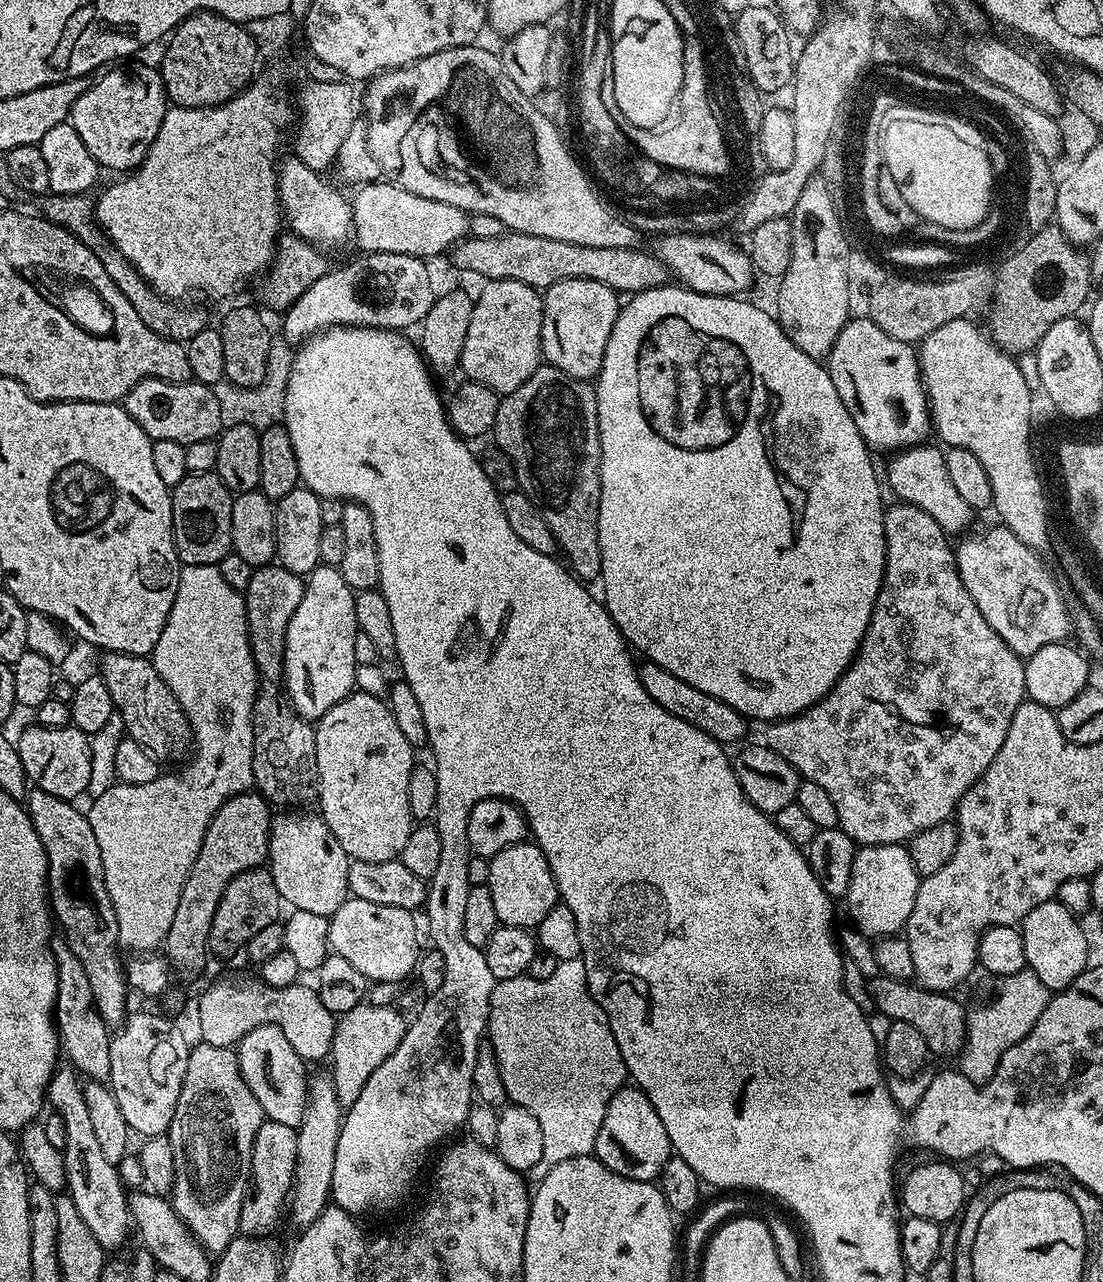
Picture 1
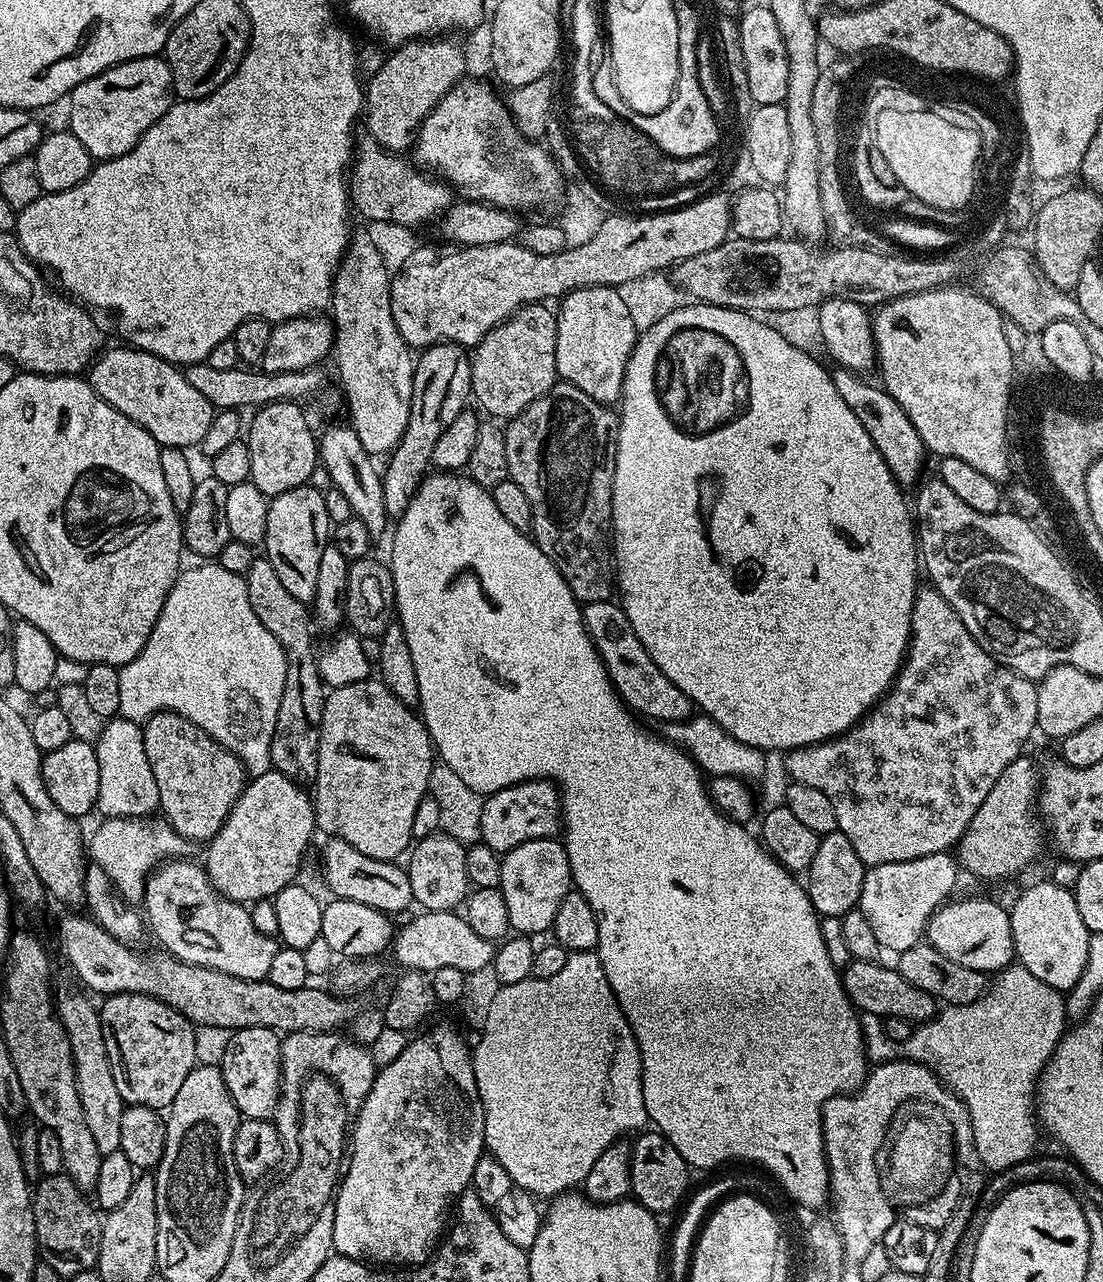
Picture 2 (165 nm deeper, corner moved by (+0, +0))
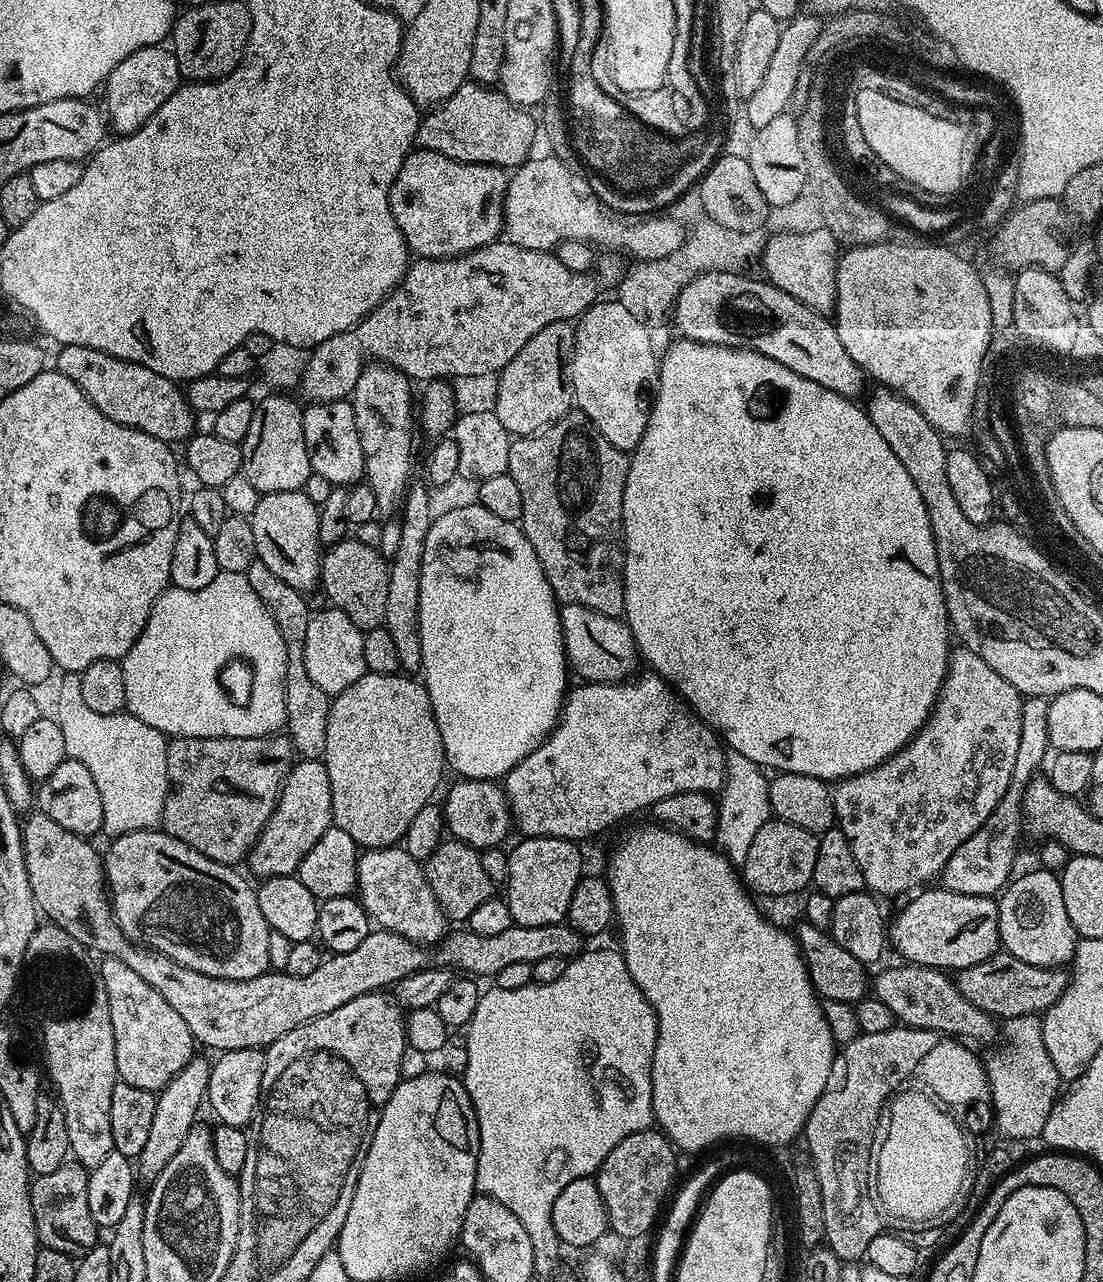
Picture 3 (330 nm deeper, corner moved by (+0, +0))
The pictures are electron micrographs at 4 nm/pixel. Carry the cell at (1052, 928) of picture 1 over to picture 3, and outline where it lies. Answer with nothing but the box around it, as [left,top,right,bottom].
[999,867,1078,968]

